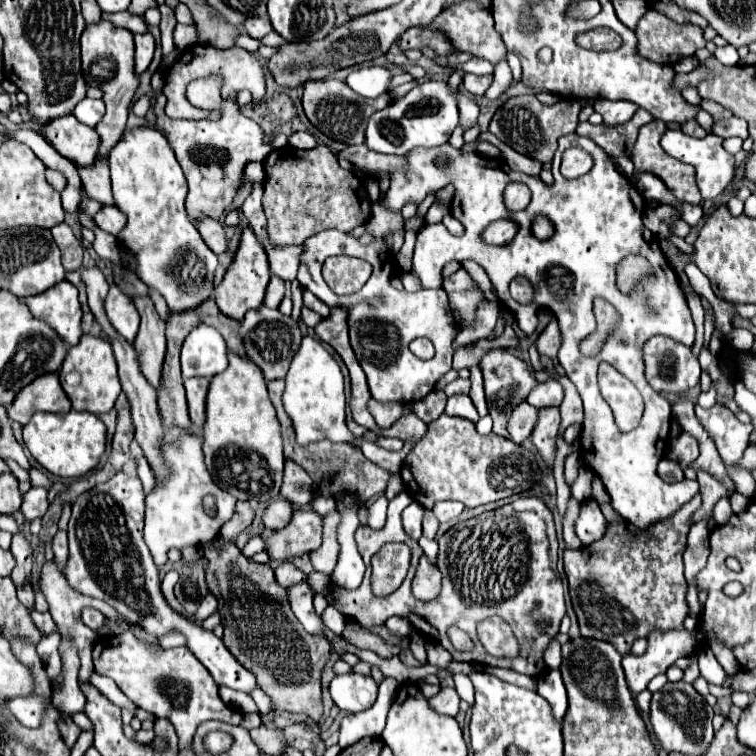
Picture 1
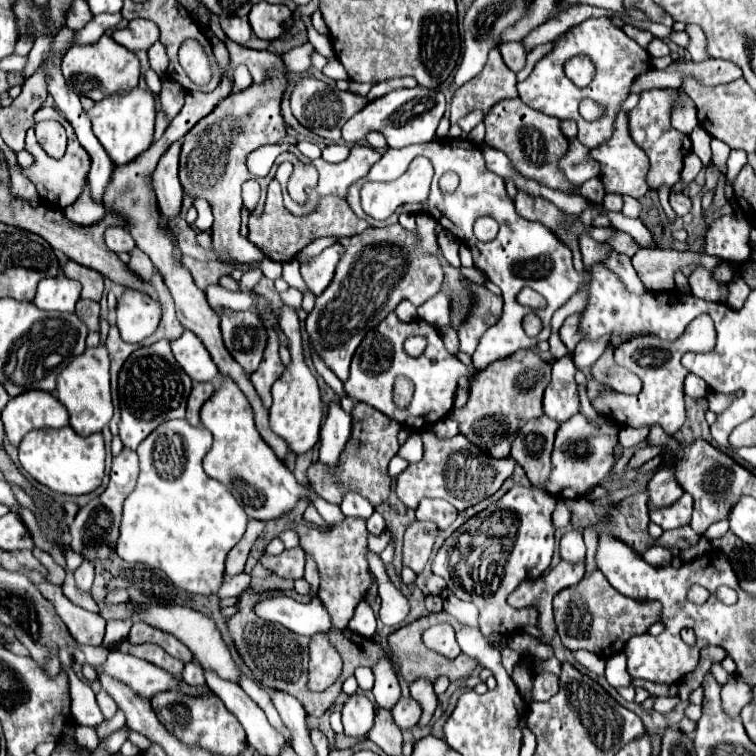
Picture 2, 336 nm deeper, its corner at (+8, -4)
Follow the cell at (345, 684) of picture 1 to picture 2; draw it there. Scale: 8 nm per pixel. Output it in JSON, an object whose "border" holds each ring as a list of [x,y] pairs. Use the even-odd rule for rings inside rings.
{"border":[[[351,695],[345,705],[343,705],[343,727],[345,727],[345,735],[349,737],[357,737],[357,739],[365,739],[367,731],[373,725],[373,717],[375,717],[375,705],[365,697],[365,695]]]}

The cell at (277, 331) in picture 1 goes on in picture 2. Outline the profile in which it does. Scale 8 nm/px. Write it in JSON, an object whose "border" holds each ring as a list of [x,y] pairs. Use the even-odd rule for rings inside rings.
{"border":[[[255,311],[221,313],[221,333],[225,347],[247,375],[257,371],[267,349],[267,327]]]}

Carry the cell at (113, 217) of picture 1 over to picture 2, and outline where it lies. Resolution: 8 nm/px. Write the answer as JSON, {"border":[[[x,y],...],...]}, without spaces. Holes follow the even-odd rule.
{"border":[[[117,225],[107,227],[105,243],[115,253],[123,253],[123,251],[129,253],[135,249],[135,241],[133,241],[133,237],[129,237],[129,231],[125,227],[117,227]]]}

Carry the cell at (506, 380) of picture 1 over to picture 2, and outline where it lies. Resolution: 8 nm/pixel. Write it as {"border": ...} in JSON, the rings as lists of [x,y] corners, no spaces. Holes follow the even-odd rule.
{"border":[[[517,351],[511,357],[501,359],[497,363],[491,363],[487,369],[479,371],[475,381],[471,383],[469,401],[465,403],[465,407],[453,409],[451,417],[459,423],[459,431],[471,443],[475,443],[479,449],[487,451],[493,457],[505,457],[505,455],[509,455],[511,441],[517,435],[517,431],[521,429],[521,425],[525,425],[529,419],[541,415],[541,397],[545,391],[545,383],[549,383],[549,377],[551,377],[551,365],[547,361],[543,361],[533,351]]]}

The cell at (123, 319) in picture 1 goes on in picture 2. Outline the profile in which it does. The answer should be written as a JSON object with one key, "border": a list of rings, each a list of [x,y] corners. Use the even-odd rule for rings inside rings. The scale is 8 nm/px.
{"border":[[[125,289],[115,307],[115,325],[121,339],[127,343],[139,343],[153,335],[161,319],[161,305],[155,297]]]}

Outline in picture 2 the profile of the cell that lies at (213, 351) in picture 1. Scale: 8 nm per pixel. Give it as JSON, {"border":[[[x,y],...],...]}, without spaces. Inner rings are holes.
{"border":[[[185,331],[179,339],[175,339],[171,343],[171,351],[193,381],[215,381],[219,377],[219,369],[209,357],[209,351],[191,331]]]}

